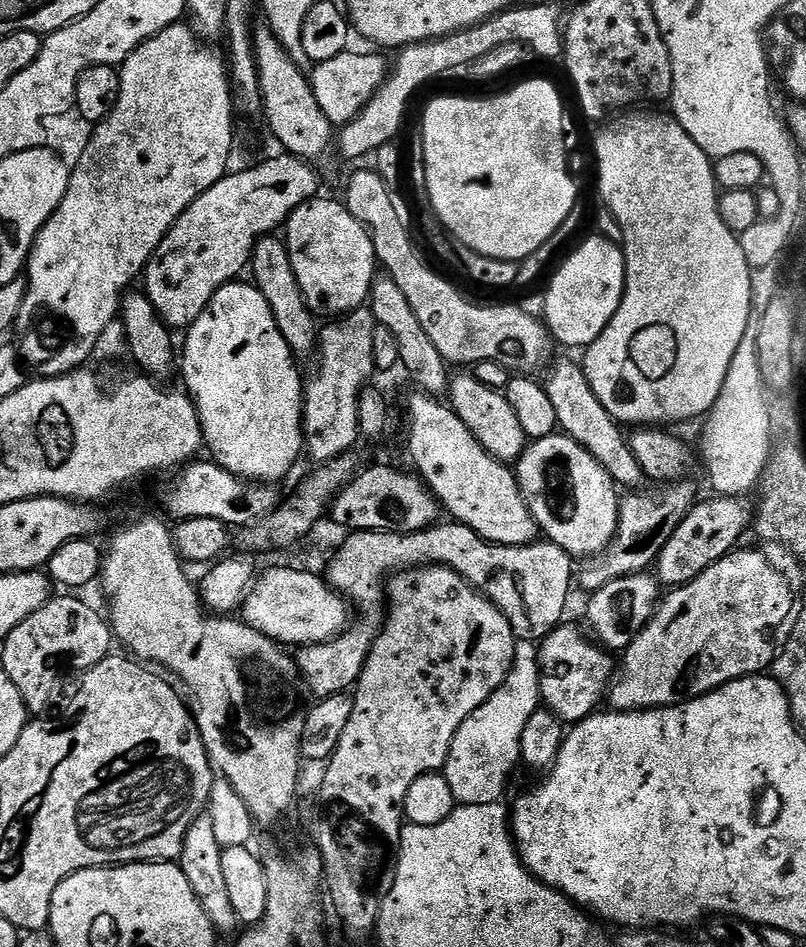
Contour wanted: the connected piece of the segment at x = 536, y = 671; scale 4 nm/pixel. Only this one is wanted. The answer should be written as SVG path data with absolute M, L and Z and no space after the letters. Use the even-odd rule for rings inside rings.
M517 641L515 660L502 686L457 730L448 751L442 775L459 805L492 805L503 799L508 778L522 758L522 731L541 702L539 649L533 641Z

